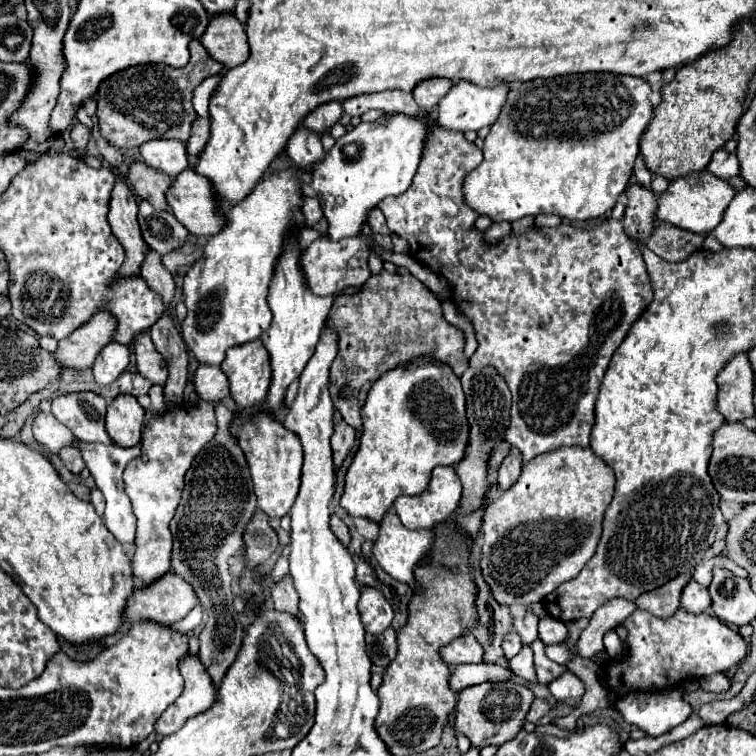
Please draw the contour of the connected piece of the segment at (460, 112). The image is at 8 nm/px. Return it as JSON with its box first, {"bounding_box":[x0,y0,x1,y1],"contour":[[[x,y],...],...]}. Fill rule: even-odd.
{"bounding_box":[438,81,510,131],"contour":[[[458,81],[456,85],[452,85],[452,89],[446,93],[446,97],[442,97],[442,101],[438,103],[438,123],[444,129],[456,129],[456,131],[478,131],[484,125],[492,125],[498,115],[502,105],[506,103],[510,91],[510,83],[498,83],[494,87],[478,87],[472,81]]]}

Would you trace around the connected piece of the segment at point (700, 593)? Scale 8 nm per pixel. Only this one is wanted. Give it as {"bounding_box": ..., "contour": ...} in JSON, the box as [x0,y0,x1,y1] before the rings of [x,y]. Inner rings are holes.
{"bounding_box":[680,579,712,613],"contour":[[[690,579],[686,583],[686,587],[682,589],[680,603],[684,609],[690,609],[690,613],[704,613],[704,611],[708,611],[712,601],[708,597],[708,589],[702,587],[700,583],[696,583],[694,579]]]}

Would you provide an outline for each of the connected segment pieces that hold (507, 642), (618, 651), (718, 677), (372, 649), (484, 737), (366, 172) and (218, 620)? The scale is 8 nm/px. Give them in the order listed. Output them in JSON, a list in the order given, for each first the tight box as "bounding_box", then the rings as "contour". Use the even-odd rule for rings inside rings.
[{"bounding_box":[502,633,522,659],"contour":[[[510,633],[510,635],[504,639],[504,645],[502,645],[506,659],[512,659],[512,657],[514,657],[514,655],[520,651],[520,647],[522,647],[520,637],[518,637],[516,633]]]},{"bounding_box":[604,631,626,659],"contour":[[[608,631],[604,635],[604,647],[606,647],[606,653],[610,659],[624,659],[624,655],[626,655],[626,647],[614,631]]]},{"bounding_box":[699,673,730,693],"contour":[[[716,673],[716,675],[710,675],[699,679],[700,687],[704,691],[720,693],[720,691],[726,691],[730,687],[730,681],[728,677],[724,677],[722,673]]]},{"bounding_box":[366,627,396,667],"contour":[[[390,627],[380,635],[366,633],[366,651],[374,665],[386,667],[396,655],[396,631]]]},{"bounding_box":[454,681,534,749],"contour":[[[504,681],[504,683],[478,683],[472,685],[458,695],[456,705],[456,721],[454,729],[466,735],[472,747],[482,749],[486,745],[504,745],[506,741],[514,739],[516,733],[522,729],[528,709],[534,701],[534,693],[518,681]]]},{"bounding_box":[302,113,432,239],"contour":[[[384,113],[380,119],[372,123],[360,123],[352,131],[342,135],[336,141],[336,145],[324,153],[324,159],[318,161],[312,167],[312,171],[308,171],[310,183],[302,183],[302,193],[310,197],[320,197],[322,211],[328,219],[328,237],[342,239],[346,237],[346,233],[360,235],[360,227],[366,221],[368,211],[376,207],[378,201],[382,201],[386,195],[400,195],[410,187],[412,177],[416,175],[416,169],[418,169],[420,157],[424,153],[424,147],[428,143],[428,135],[432,131],[432,127],[428,127],[432,123],[428,121],[430,121],[430,115],[426,113],[416,117],[402,115],[402,113]]]},{"bounding_box":[170,405,256,685],"contour":[[[224,405],[214,407],[218,431],[214,439],[196,455],[192,467],[184,477],[182,501],[170,523],[174,535],[172,569],[184,577],[194,589],[204,607],[208,621],[200,633],[200,661],[208,669],[212,685],[220,685],[224,673],[238,655],[244,637],[244,625],[232,607],[232,577],[228,573],[228,557],[238,553],[244,545],[242,535],[246,523],[256,513],[256,495],[242,449],[230,435],[232,411]]]}]

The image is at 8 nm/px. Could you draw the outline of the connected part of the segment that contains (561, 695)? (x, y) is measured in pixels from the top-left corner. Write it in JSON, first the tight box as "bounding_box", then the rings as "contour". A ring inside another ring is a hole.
{"bounding_box":[548,671,584,701],"contour":[[[564,671],[560,677],[556,677],[552,683],[548,683],[548,689],[558,701],[564,701],[568,697],[580,699],[584,695],[582,679],[576,677],[574,673],[570,673],[570,671]]]}

